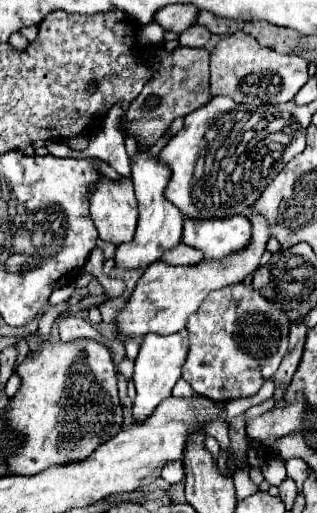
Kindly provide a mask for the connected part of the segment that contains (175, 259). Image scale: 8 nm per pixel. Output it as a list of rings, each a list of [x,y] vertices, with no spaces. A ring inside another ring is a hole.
[[[178,244],[178,248],[172,248],[162,256],[166,264],[172,266],[186,266],[186,264],[200,264],[202,262],[202,252],[194,252],[194,248],[186,248],[186,244]]]

